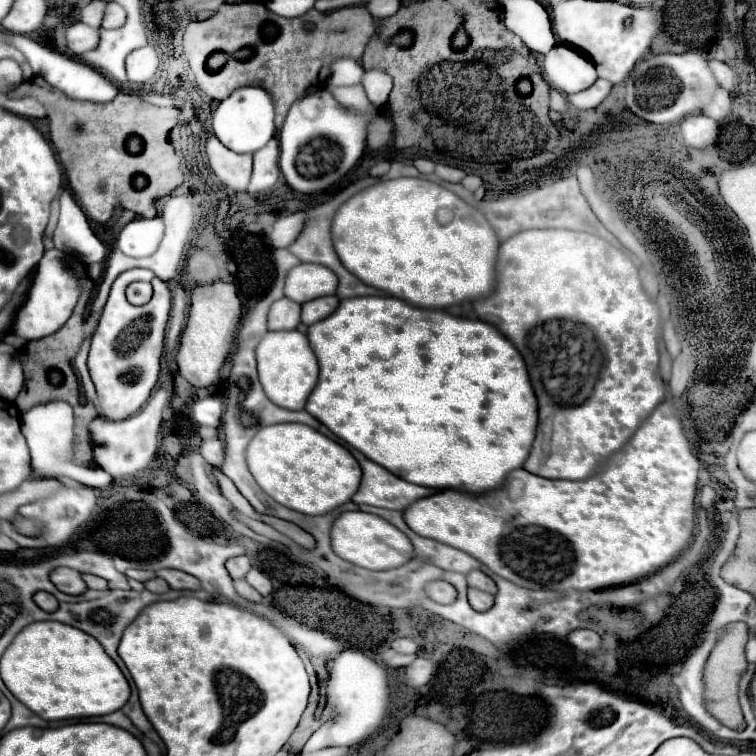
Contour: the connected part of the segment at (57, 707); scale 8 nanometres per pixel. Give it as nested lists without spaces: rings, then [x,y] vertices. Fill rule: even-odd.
[[[59,621],[31,623],[17,633],[1,657],[1,679],[23,705],[47,721],[107,715],[121,709],[131,695],[125,675],[101,643]]]

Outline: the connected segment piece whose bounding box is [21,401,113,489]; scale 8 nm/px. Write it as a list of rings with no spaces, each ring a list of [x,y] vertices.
[[[51,401],[45,405],[37,405],[23,413],[21,431],[31,449],[31,467],[39,477],[69,477],[81,485],[93,489],[105,489],[111,485],[113,477],[101,467],[79,467],[71,463],[71,447],[73,447],[73,409],[65,401]]]

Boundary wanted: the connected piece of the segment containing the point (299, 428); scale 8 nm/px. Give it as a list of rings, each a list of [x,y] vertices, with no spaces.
[[[303,423],[263,427],[247,445],[247,465],[257,485],[277,503],[305,513],[323,515],[347,503],[361,483],[361,467],[337,441]]]

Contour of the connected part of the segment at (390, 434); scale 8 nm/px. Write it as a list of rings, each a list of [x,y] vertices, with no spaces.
[[[353,297],[341,301],[341,305],[329,317],[325,317],[325,321],[317,321],[317,325],[311,325],[307,329],[307,337],[313,353],[319,359],[321,371],[317,385],[309,395],[309,405],[305,405],[305,409],[315,419],[319,419],[327,429],[331,429],[339,439],[361,451],[371,461],[389,469],[397,477],[407,479],[409,483],[427,485],[435,489],[463,489],[469,493],[483,493],[501,487],[501,481],[509,471],[523,467],[531,443],[535,439],[537,399],[531,389],[529,375],[525,363],[521,361],[521,355],[505,335],[493,329],[493,325],[483,323],[479,319],[453,317],[447,311],[441,313],[441,309],[413,307],[405,301],[399,301],[397,297]]]

